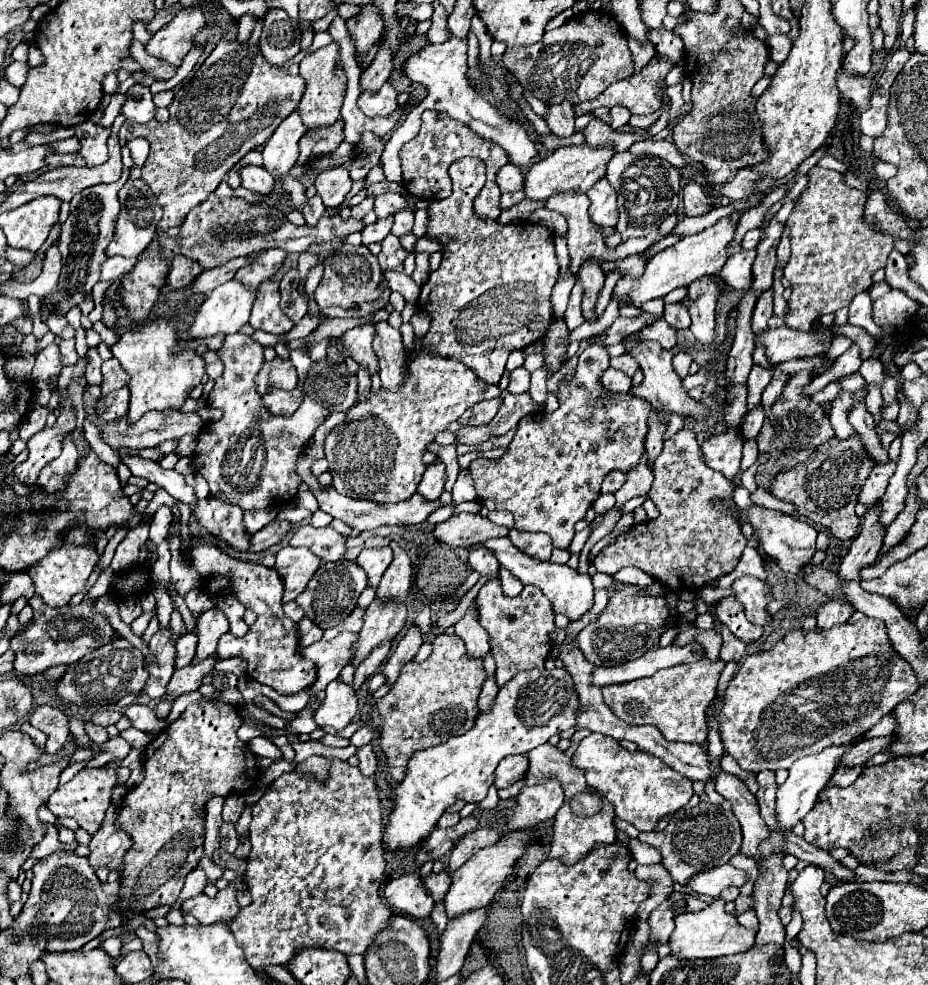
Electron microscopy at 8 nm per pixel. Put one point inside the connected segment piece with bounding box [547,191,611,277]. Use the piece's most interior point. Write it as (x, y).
(585, 242)

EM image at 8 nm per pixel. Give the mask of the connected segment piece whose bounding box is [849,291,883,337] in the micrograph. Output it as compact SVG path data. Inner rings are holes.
M863 291L863 293L859 293L853 301L851 301L851 305L849 305L849 321L853 323L853 325L859 325L859 327L863 327L863 329L867 329L873 337L881 337L883 333L879 333L879 327L875 325L875 321L869 317L871 313L869 313L869 293L867 291Z

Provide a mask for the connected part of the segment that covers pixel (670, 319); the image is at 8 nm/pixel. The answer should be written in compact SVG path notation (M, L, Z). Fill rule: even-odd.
M669 303L669 305L665 305L665 317L663 319L669 325L673 325L675 329L687 329L691 325L689 313L687 313L683 303Z

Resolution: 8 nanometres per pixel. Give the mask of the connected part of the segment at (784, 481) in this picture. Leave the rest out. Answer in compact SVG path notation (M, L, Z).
M851 435L851 439L839 441L837 437L831 437L827 445L821 445L821 449L815 449L811 455L811 461L795 465L795 469L787 469L787 473L781 473L771 483L771 489L767 489L773 497L793 503L795 511L807 519L811 519L817 525L827 527L833 537L841 541L851 541L859 531L859 517L855 515L855 505L859 497L859 485L871 475L871 469L875 467L875 461L867 459L867 453L863 453L863 443L859 441L859 435Z

